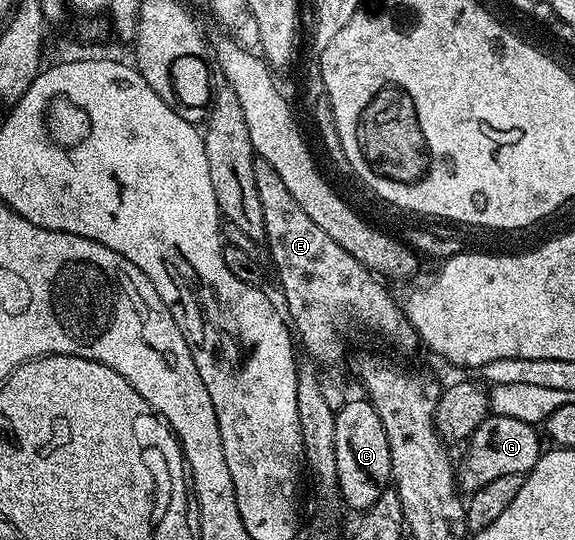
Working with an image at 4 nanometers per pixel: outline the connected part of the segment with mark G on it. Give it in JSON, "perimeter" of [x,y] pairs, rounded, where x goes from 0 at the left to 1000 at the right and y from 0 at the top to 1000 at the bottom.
{"perimeter":[[[852,767],[826,793],[810,817],[814,831],[807,846],[797,852],[790,883],[798,909],[819,915],[845,900],[845,893],[859,893],[859,885],[875,885],[880,878],[911,881],[939,854],[943,807],[927,787],[908,781],[901,774]]]}

